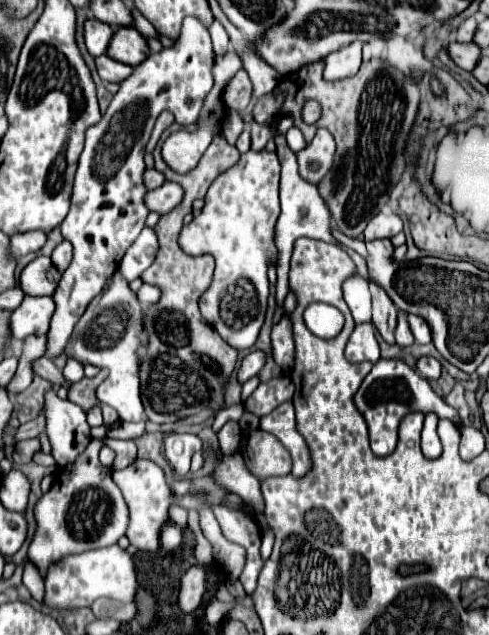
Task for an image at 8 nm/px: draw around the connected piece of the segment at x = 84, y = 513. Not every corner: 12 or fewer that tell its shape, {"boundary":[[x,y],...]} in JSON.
{"boundary":[[94,438],[36,504],[28,558],[112,546],[130,516]]}

